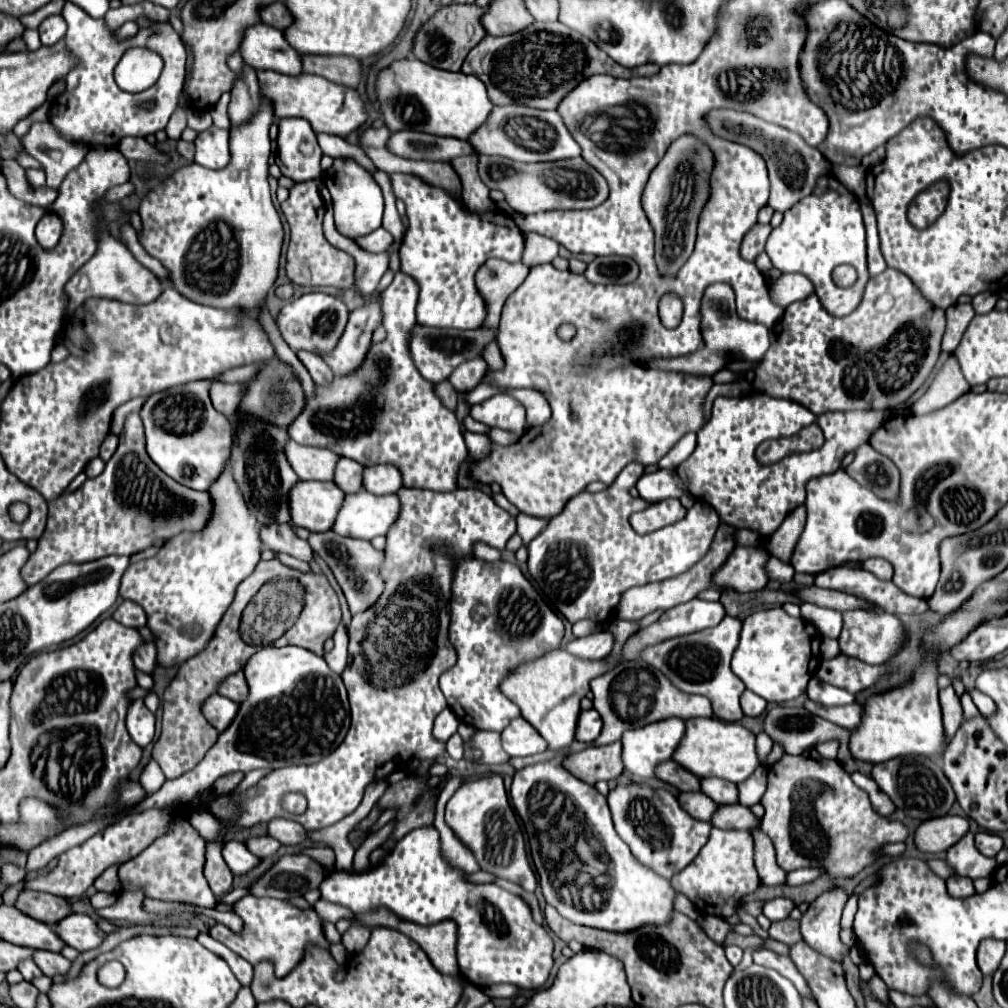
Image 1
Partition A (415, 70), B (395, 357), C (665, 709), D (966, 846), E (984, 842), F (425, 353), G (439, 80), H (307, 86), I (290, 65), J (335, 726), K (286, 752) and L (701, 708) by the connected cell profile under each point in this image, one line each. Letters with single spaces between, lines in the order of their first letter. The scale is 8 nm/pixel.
A G
B
C L
D
E
F
H
I
J K

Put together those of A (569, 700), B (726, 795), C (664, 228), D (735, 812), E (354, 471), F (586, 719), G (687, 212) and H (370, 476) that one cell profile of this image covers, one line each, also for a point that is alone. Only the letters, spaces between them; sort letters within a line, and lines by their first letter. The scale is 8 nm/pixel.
A
B
C G
D
E
F
H

